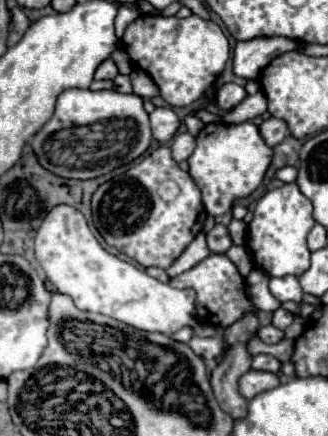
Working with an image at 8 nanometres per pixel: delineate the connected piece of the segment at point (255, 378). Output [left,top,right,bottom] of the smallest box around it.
[238,370,280,400]

